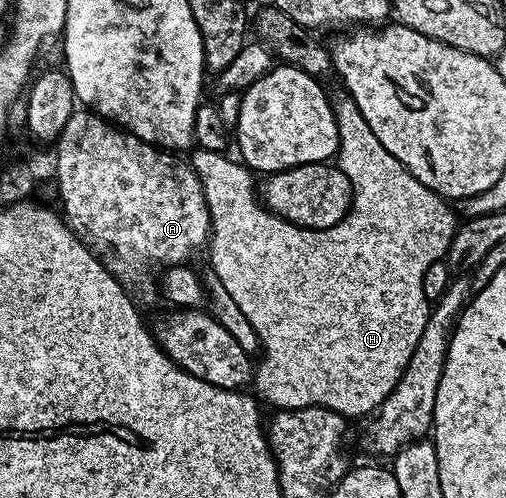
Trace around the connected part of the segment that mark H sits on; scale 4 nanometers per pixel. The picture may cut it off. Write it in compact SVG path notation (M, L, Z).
M343 92L338 99L334 99L335 119L339 129L339 153L337 155L337 165L345 172L345 176L351 185L351 211L333 228L324 230L305 230L303 227L287 222L281 216L277 216L273 211L263 205L260 195L257 193L257 178L252 171L243 165L242 161L234 157L226 158L226 153L218 150L205 150L195 148L190 151L189 163L195 170L197 176L203 182L204 196L208 204L208 212L211 217L211 231L209 239L209 249L211 248L211 266L214 277L225 284L225 292L230 305L236 306L243 313L245 321L251 325L253 333L259 337L259 342L263 345L263 359L258 359L253 370L253 390L256 390L271 408L280 410L300 410L310 406L320 406L329 408L333 412L343 415L348 420L359 418L362 414L371 416L383 405L383 401L393 392L395 385L403 376L403 369L409 364L410 357L413 356L413 348L417 348L417 340L421 340L421 335L428 323L431 303L425 296L424 280L425 272L429 272L429 264L442 262L446 259L447 249L453 240L457 229L455 214L450 210L448 199L442 194L436 194L421 180L417 180L407 171L405 164L373 136L373 128L361 116L357 104L352 100L350 94Z

